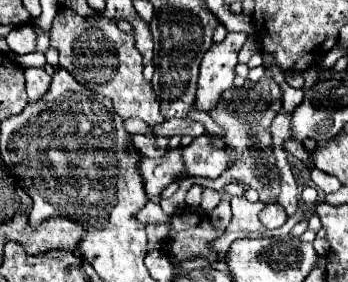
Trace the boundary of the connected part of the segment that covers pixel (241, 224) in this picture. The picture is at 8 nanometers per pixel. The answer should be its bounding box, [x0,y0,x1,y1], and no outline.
[230,197,264,231]

